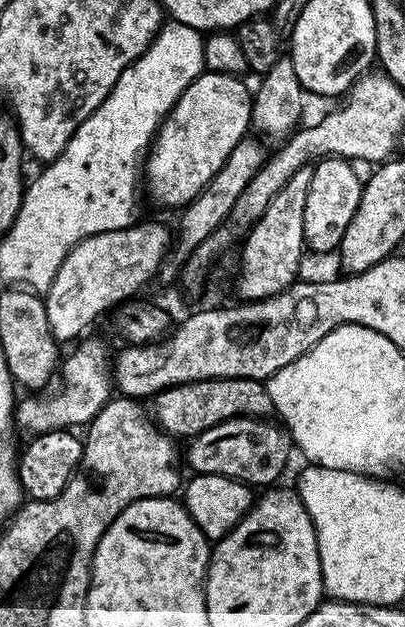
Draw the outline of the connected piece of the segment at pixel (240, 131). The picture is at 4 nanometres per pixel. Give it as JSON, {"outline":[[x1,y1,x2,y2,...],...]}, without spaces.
{"outline":[[207,71,191,82,164,115,145,155,145,191,157,206,186,207,248,134,253,95,243,82,238,75]]}

